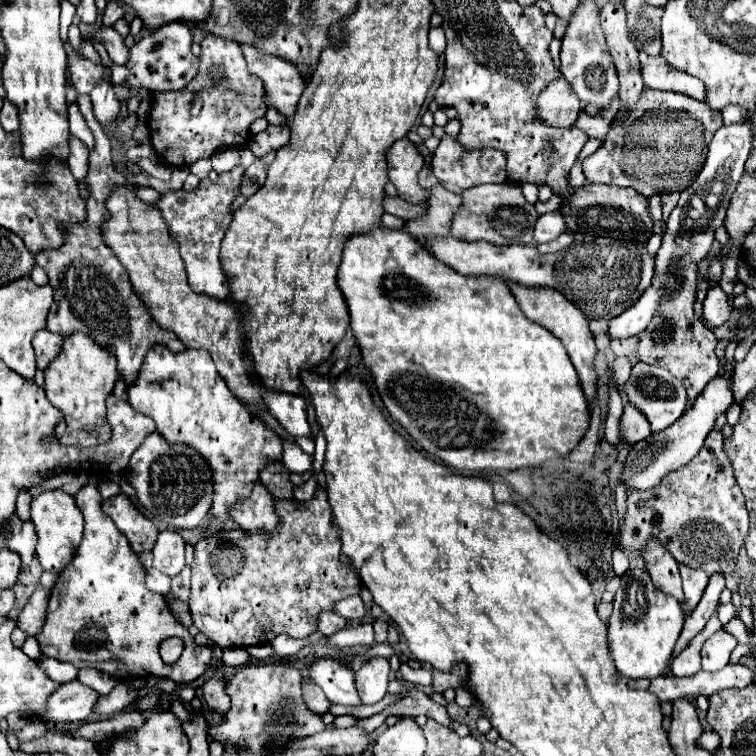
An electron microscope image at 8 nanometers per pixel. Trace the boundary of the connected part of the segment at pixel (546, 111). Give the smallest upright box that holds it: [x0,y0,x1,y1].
[538,78,580,128]

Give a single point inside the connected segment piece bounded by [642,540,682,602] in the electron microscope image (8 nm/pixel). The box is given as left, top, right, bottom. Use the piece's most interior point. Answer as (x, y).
(663, 570)

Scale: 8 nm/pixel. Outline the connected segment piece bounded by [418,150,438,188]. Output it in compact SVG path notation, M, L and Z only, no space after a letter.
M424 150L424 166L422 166L420 174L418 174L418 182L420 182L422 188L432 188L432 186L438 184L436 176L432 174L432 164L430 162L432 162L432 152Z

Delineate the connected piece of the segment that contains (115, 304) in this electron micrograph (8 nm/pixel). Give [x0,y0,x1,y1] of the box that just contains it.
[34,94,186,386]

